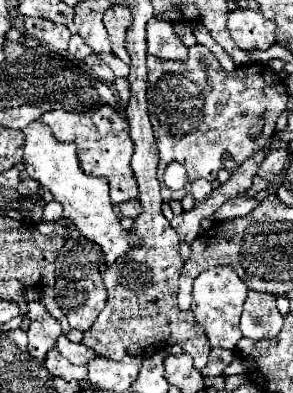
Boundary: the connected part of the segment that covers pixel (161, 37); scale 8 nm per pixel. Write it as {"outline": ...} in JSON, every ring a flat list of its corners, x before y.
{"outline":[[150,20,146,26,146,42,148,54,154,54,164,60,186,60,188,48,182,44,180,36,174,32,170,22]]}

